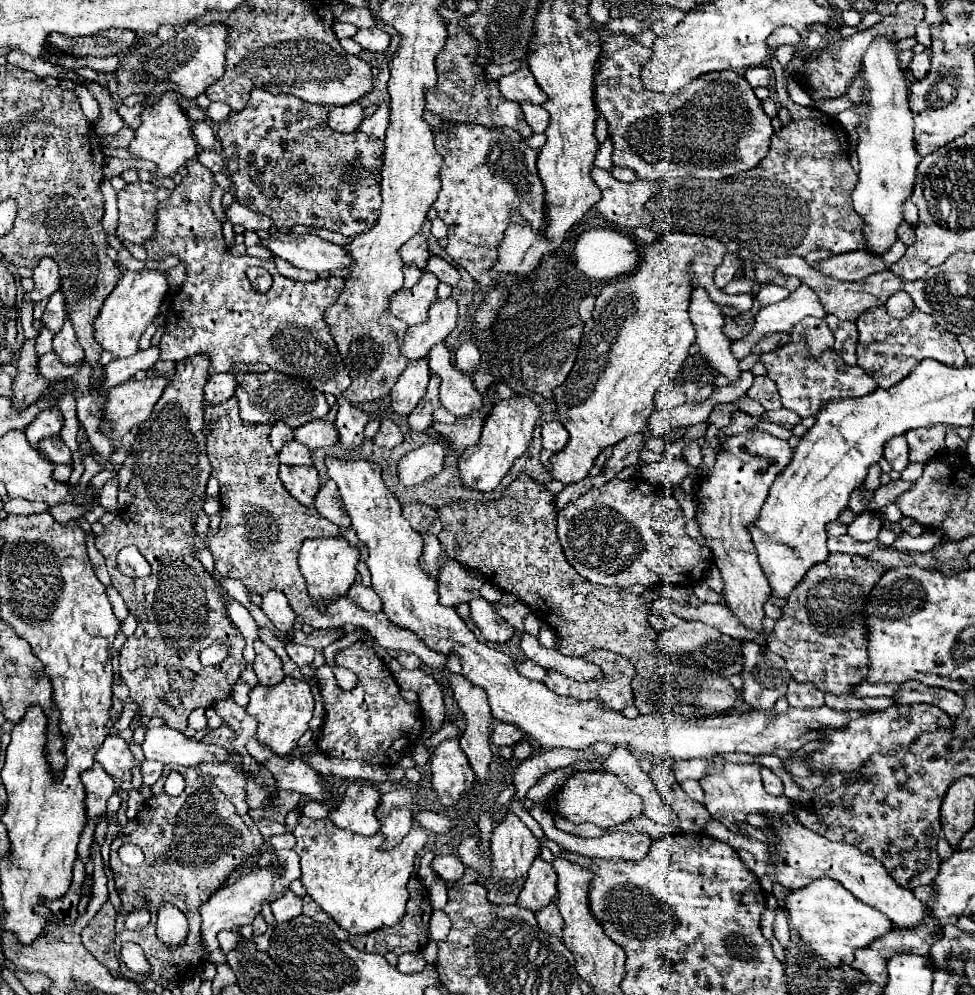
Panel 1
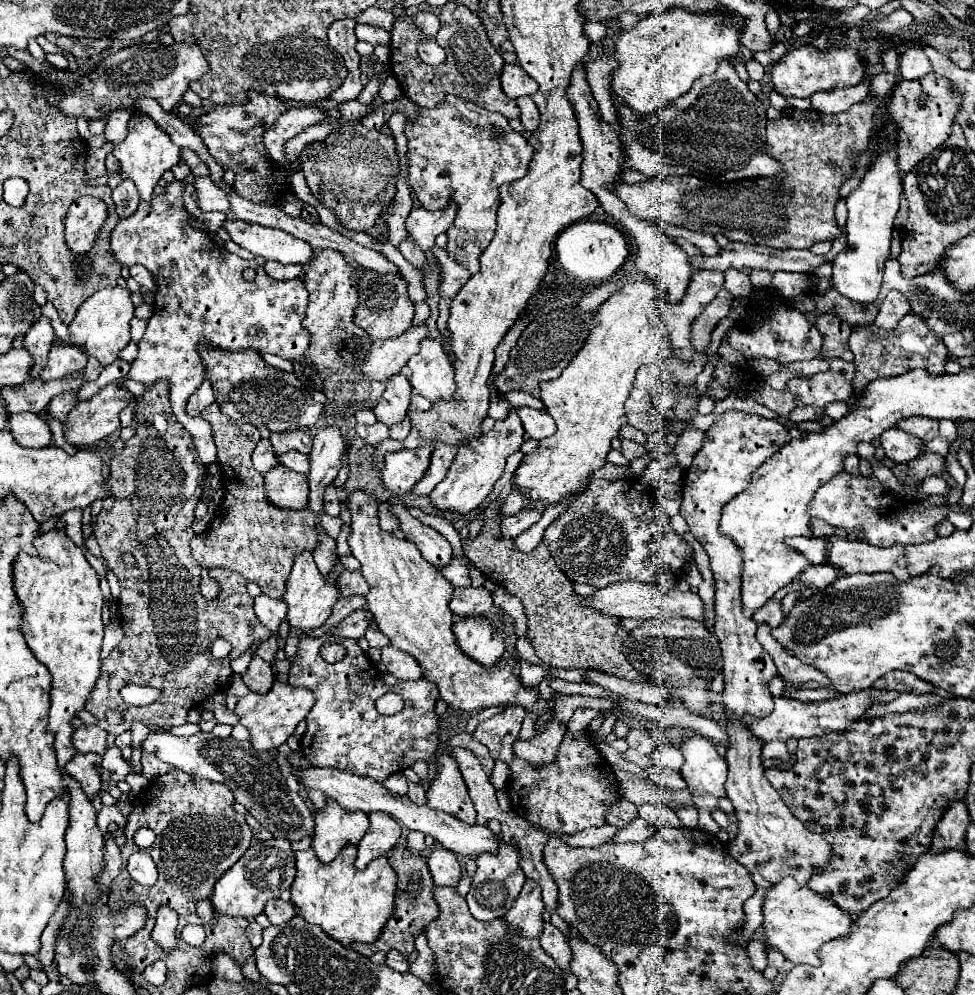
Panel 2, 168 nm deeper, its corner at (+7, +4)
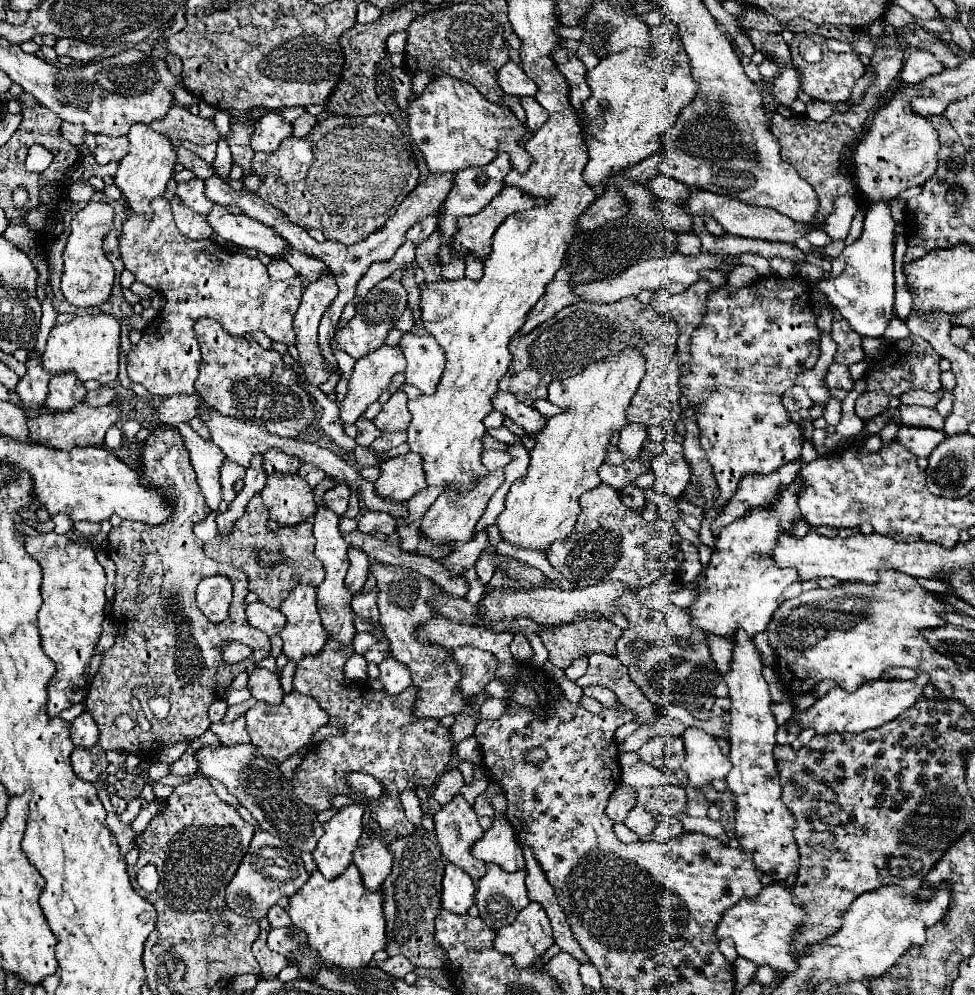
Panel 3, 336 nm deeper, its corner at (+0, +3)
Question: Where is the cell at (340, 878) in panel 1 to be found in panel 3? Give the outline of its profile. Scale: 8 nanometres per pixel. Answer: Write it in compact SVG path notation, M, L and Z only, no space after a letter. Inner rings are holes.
M355 865L345 869L335 881L327 881L319 871L291 897L287 905L291 927L307 935L307 945L327 969L341 969L341 979L363 971L377 951L385 949L385 917L381 891L369 893Z

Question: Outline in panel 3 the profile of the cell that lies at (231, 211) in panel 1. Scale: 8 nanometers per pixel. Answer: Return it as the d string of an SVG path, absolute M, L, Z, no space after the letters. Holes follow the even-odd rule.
M191 179L191 181L185 181L185 183L177 183L177 189L175 189L175 195L179 197L179 201L201 213L201 215L207 215L215 203L211 203L205 193L203 193L203 181L201 179Z

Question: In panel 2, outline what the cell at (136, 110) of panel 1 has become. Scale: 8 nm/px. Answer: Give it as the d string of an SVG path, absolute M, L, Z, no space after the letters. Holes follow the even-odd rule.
M118 108L116 112L108 114L108 124L106 124L106 140L112 144L120 144L128 136L128 120L132 112Z

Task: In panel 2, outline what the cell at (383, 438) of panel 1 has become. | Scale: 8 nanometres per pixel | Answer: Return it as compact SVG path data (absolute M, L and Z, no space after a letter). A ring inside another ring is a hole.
M376 422L376 424L372 424L372 426L360 426L360 424L358 424L358 426L356 426L356 434L358 434L364 442L368 442L368 444L378 444L378 442L390 438L390 428L384 426L384 424L380 424L380 422Z

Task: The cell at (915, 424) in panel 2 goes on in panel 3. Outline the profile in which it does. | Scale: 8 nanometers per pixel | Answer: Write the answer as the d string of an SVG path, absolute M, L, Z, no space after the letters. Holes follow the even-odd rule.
M901 405L899 407L901 423L909 427L931 427L931 429L943 429L943 417L937 413L935 407L923 407L923 405Z

